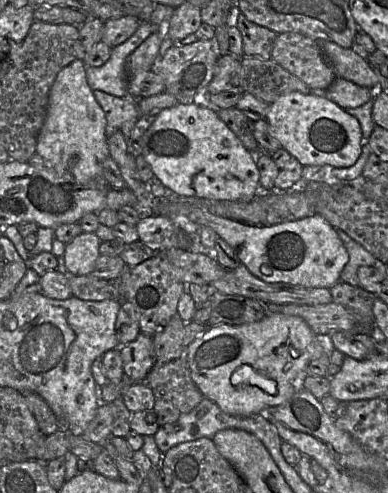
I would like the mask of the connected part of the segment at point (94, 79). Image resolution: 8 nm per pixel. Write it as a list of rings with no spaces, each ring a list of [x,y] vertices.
[[[141,22],[136,32],[127,41],[112,48],[110,58],[104,65],[100,67],[85,65],[90,88],[93,91],[100,90],[117,97],[130,97],[127,60],[134,50],[150,35],[158,32],[160,27],[159,24]]]

